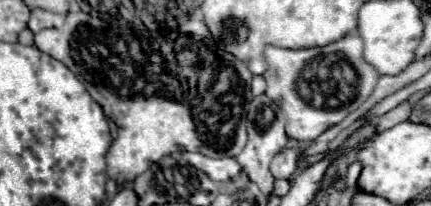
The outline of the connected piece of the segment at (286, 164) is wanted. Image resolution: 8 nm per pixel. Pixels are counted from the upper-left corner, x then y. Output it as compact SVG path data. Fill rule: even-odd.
M295 148L279 152L271 162L271 174L275 178L291 178L297 168L297 156L299 156L299 150Z

